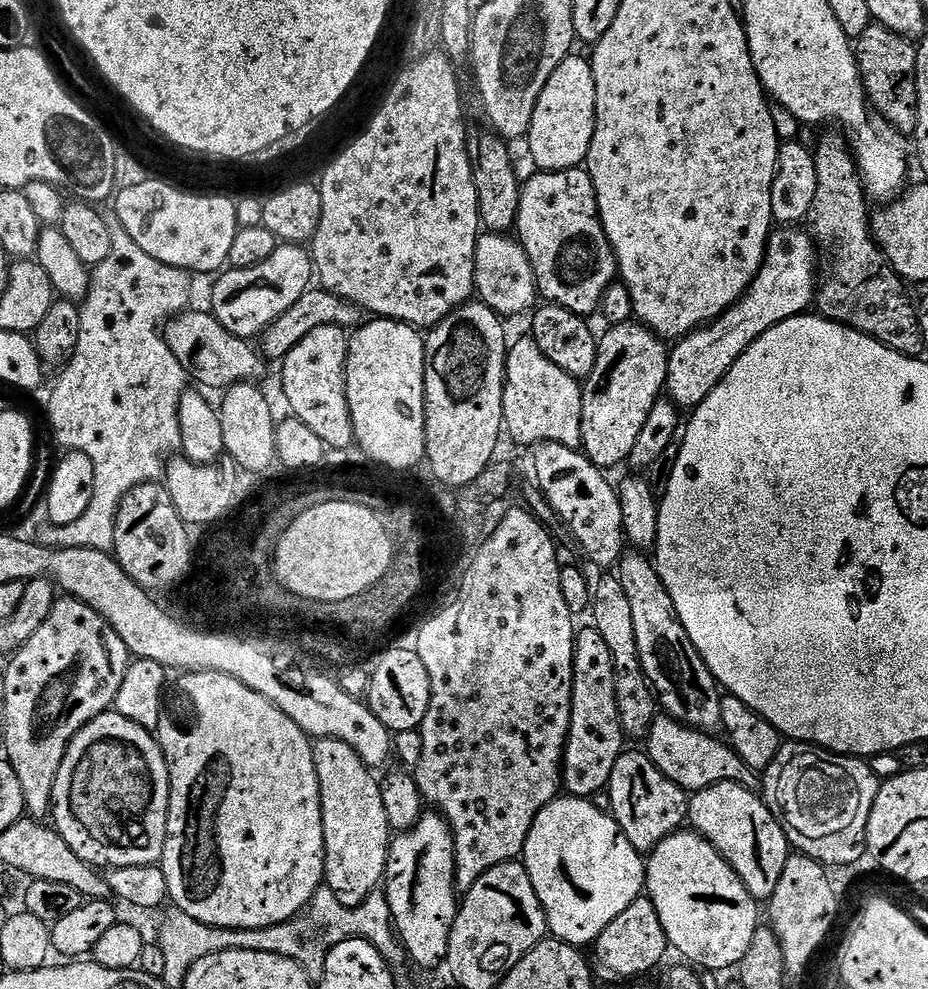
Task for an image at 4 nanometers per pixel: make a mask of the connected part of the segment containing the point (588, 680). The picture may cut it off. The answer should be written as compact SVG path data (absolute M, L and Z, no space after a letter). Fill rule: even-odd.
M593 626L581 627L576 633L574 646L574 666L572 667L572 713L568 727L568 741L564 743L564 763L562 765L562 788L569 796L591 798L603 793L610 782L610 774L614 774L614 762L626 750L626 737L622 730L622 722L618 718L618 702L616 701L616 675L614 674L614 658L606 641Z

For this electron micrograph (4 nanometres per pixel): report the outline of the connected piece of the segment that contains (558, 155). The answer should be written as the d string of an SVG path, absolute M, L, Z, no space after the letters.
M570 54L550 74L550 82L534 106L534 118L528 127L526 143L535 166L542 172L576 170L587 161L590 142L596 129L596 87L594 70L587 59Z

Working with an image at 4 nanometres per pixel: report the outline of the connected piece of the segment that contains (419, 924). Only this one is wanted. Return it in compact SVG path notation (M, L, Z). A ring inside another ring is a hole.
M425 814L410 832L401 832L391 837L388 845L388 865L384 871L382 891L388 900L392 923L397 937L406 953L420 968L436 968L448 958L450 934L458 911L458 889L456 886L456 843L448 821L439 814Z

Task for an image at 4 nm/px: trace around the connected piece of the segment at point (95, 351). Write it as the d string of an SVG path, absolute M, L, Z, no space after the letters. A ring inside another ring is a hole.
M114 214L107 217L107 222L112 249L110 254L106 254L106 258L101 264L97 264L91 269L88 294L84 297L80 308L81 333L78 337L77 348L70 361L63 365L60 373L64 373L61 374L60 381L57 382L56 389L52 392L52 401L48 404L48 420L52 423L52 432L56 435L57 442L64 447L64 450L81 452L86 454L86 458L90 458L90 462L94 462L94 498L90 498L90 506L86 510L86 514L82 514L82 518L78 518L78 522L53 527L51 529L53 532L49 534L47 543L56 548L89 548L90 550L112 552L116 546L116 515L120 509L120 504L126 498L126 494L130 494L130 490L134 490L139 484L151 484L159 481L165 475L166 461L173 454L179 453L182 448L182 430L178 420L178 406L182 394L189 391L190 377L188 371L182 366L182 362L174 356L174 350L170 350L170 346L164 340L162 326L191 305L188 303L192 300L193 277L180 268L166 266L162 262L158 262L158 258L150 258L150 254L146 254L146 250L142 250L142 246L138 246L138 242L134 242L134 238L130 238L130 234L126 234L122 222Z

